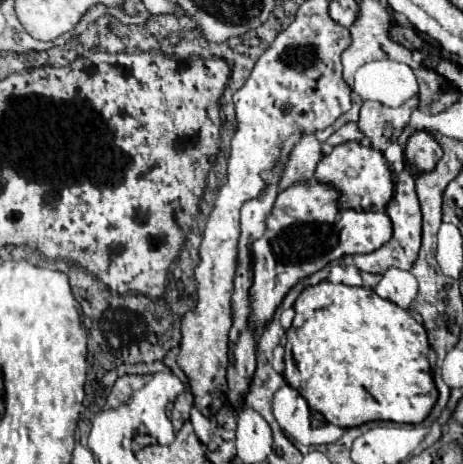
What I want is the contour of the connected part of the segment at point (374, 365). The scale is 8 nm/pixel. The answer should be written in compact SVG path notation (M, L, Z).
M321 281L319 285L307 287L295 301L293 305L295 309L295 319L293 325L287 331L287 345L285 345L285 381L297 389L305 401L309 403L309 407L317 413L321 413L329 423L337 425L337 427L359 427L363 423L369 421L395 421L395 423L421 423L429 411L433 409L435 401L437 401L437 389L431 377L431 367L429 367L429 343L427 343L427 331L425 327L415 321L415 317L407 311L407 309L399 309L397 305L391 305L391 301L383 301L373 289L365 289L365 287L349 287L349 285L335 285L331 281Z

